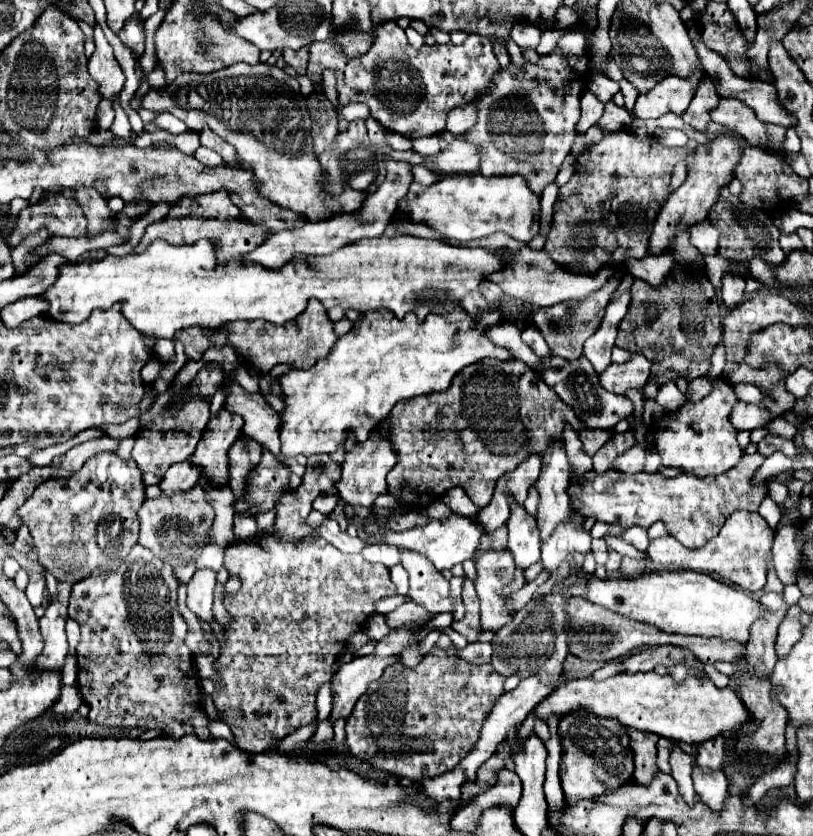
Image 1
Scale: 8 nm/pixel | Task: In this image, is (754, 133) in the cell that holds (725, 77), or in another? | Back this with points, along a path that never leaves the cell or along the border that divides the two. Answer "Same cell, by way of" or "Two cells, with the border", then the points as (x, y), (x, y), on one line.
Two cells, with the border (721, 98), (737, 100), (739, 103), (741, 103), (741, 105), (745, 105), (745, 107), (751, 108), (759, 121), (767, 123)

